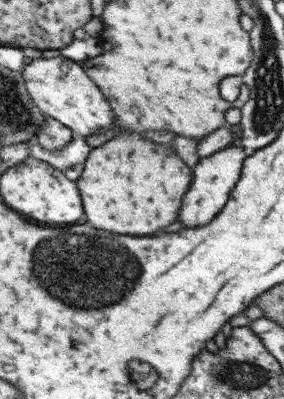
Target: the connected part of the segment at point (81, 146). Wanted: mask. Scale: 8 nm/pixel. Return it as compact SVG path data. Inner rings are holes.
M75 136L73 140L59 152L47 152L43 150L36 138L23 142L29 147L30 157L50 163L55 169L65 171L68 167L73 167L76 163L85 163L86 157L93 151L91 146L87 145L87 140L83 136Z

